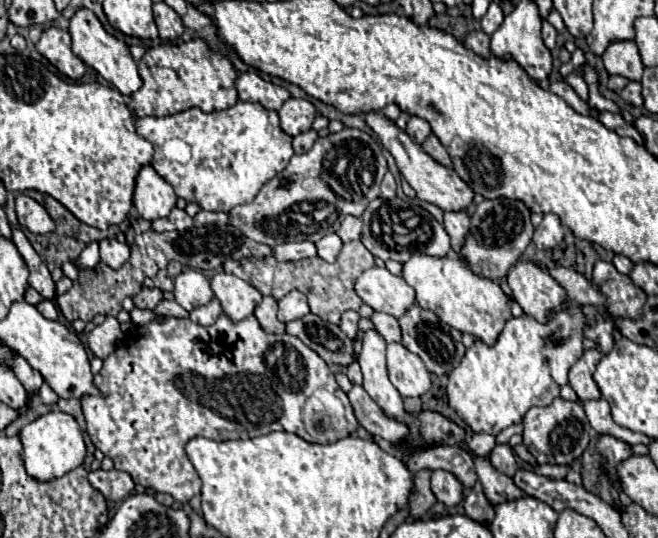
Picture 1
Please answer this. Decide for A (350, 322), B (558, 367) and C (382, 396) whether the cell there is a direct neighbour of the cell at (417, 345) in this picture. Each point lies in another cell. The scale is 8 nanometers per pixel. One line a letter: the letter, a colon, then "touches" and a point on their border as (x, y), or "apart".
A: apart
B: touches (458, 363)
C: apart

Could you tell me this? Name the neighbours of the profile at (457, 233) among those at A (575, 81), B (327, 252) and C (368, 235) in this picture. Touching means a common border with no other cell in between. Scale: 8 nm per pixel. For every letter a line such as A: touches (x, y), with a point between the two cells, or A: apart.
A: apart
B: apart
C: touches (447, 234)

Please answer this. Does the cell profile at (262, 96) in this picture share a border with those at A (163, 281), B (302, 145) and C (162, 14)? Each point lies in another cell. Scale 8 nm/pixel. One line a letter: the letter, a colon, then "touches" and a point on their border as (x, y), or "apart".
A: apart
B: apart
C: apart

